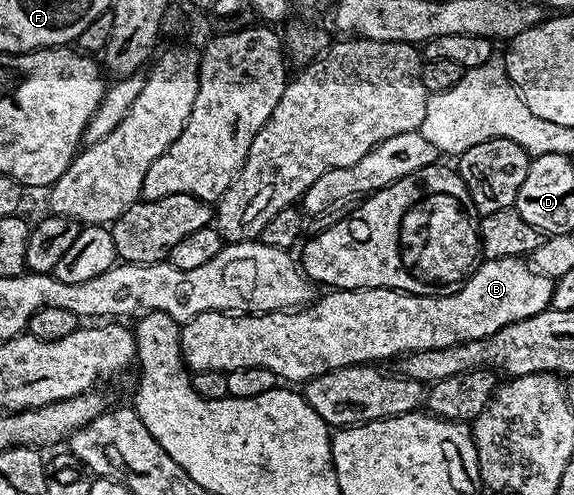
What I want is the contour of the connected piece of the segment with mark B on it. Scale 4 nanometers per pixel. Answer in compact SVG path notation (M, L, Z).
M523 257L519 258L489 258L481 261L476 267L476 271L462 285L451 294L445 292L439 296L425 296L422 294L406 294L402 290L338 290L333 289L324 299L313 301L303 308L293 309L291 312L286 310L275 310L273 314L242 314L235 315L231 312L217 312L214 314L199 314L194 316L191 322L183 323L180 331L180 345L184 351L184 361L190 364L193 371L198 370L223 370L225 372L234 368L270 368L278 372L281 379L300 378L307 380L318 376L325 370L337 370L345 364L380 364L383 363L384 354L396 354L403 356L412 354L417 348L431 348L434 346L454 346L458 340L469 338L485 338L489 332L501 330L505 322L517 322L526 320L529 314L537 314L552 305L552 283L553 279L539 271L533 269Z

